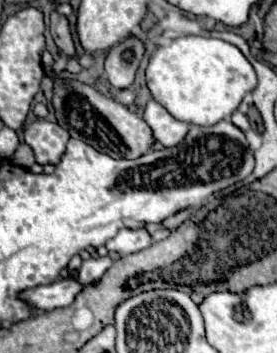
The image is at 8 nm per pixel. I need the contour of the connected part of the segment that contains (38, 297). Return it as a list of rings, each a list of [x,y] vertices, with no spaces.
[[[69,277],[25,291],[21,297],[27,299],[37,311],[49,311],[49,309],[71,305],[81,289],[83,285],[75,277]]]

